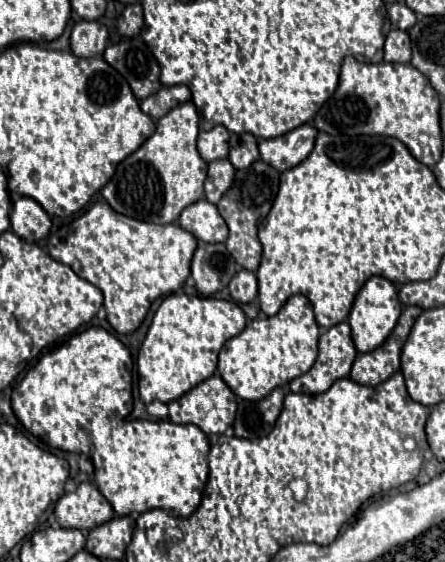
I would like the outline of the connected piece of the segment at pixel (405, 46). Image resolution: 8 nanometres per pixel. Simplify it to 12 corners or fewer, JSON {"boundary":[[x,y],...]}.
{"boundary":[[403,30],[385,40],[385,62],[409,62],[411,40]]}

